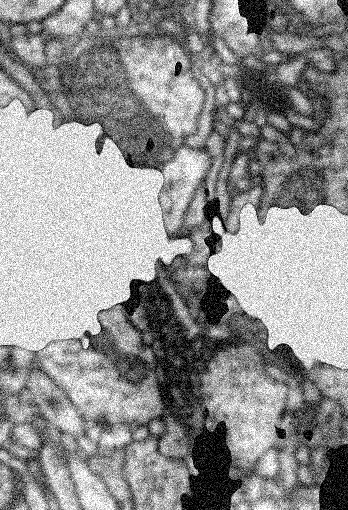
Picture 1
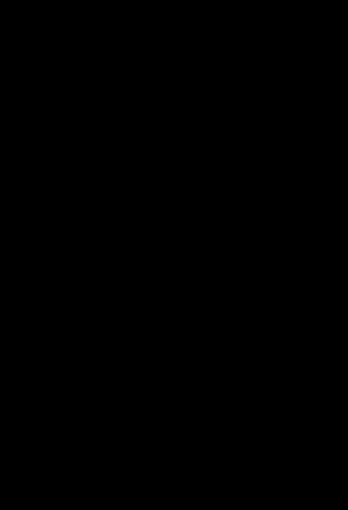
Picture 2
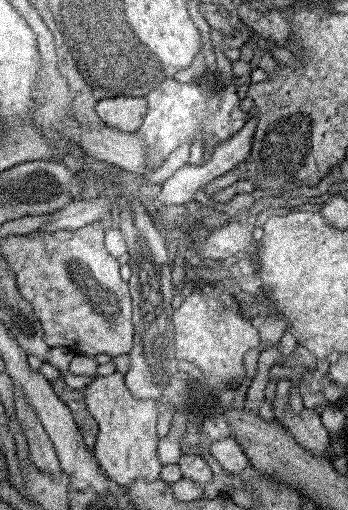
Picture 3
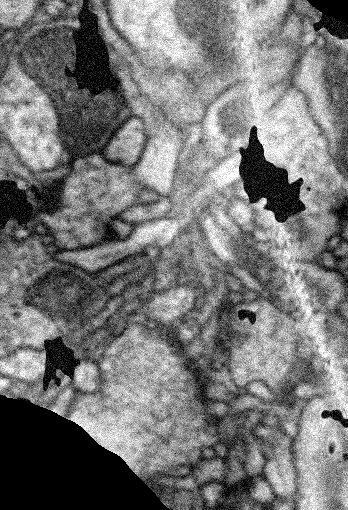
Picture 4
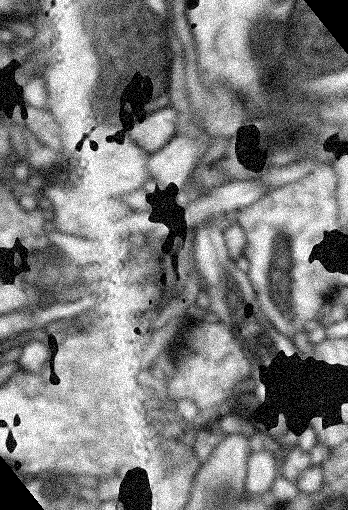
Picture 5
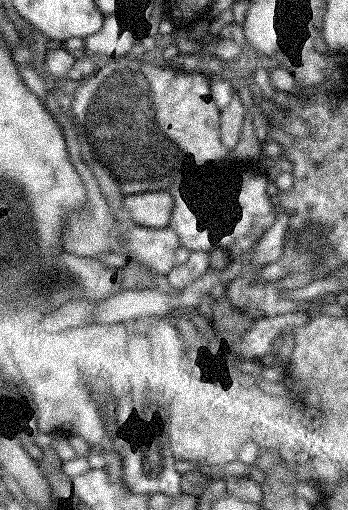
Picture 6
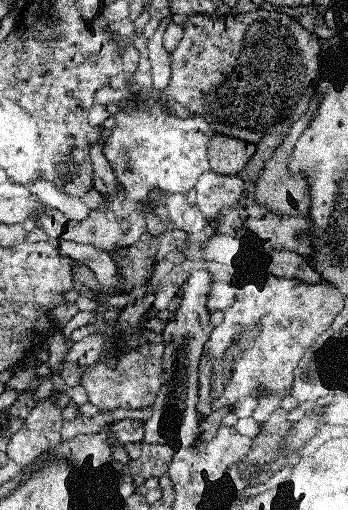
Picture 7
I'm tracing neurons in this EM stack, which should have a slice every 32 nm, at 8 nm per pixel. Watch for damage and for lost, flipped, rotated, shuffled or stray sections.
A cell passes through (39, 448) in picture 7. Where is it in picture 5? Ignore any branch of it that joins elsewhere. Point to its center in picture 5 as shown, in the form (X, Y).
(172, 490)

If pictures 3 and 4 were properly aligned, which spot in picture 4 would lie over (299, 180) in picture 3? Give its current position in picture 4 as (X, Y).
(83, 326)

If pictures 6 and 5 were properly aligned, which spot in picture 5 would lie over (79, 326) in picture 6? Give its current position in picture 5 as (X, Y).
(274, 189)

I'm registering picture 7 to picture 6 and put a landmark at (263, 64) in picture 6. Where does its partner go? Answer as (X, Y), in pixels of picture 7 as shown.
(134, 0)

